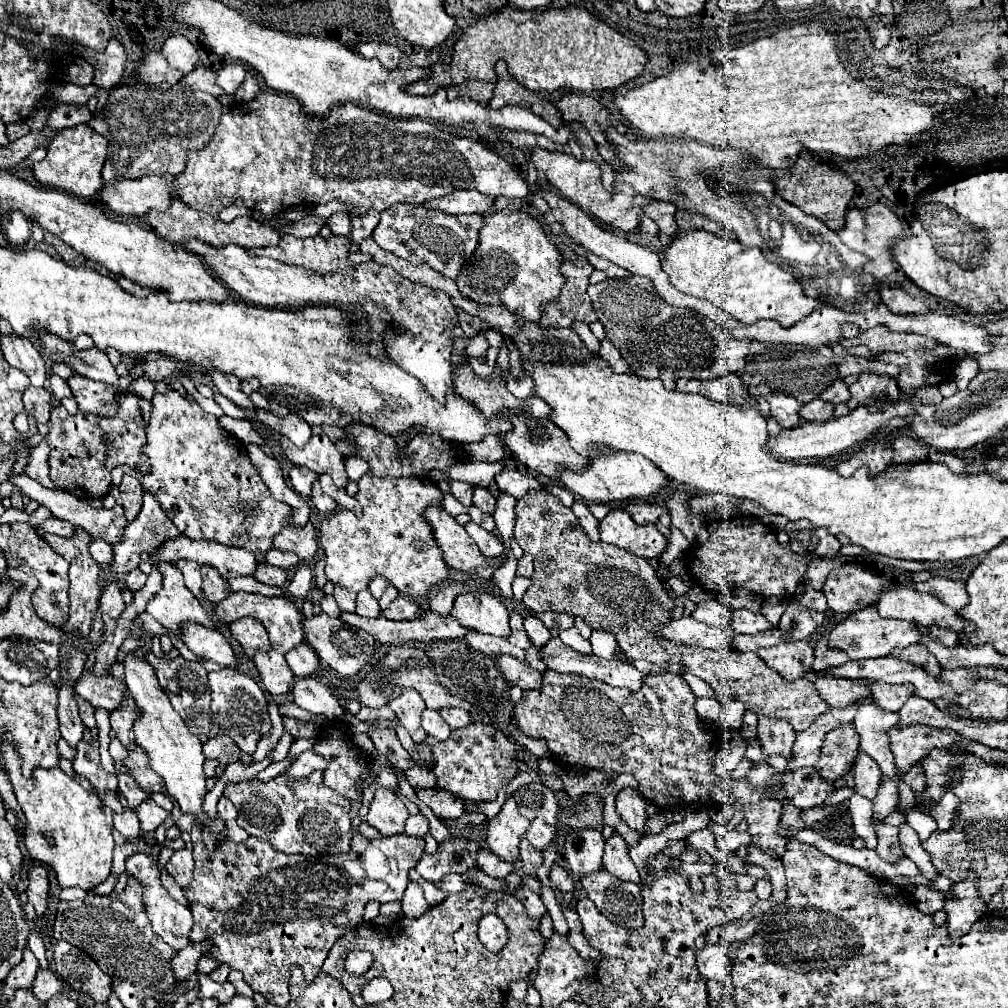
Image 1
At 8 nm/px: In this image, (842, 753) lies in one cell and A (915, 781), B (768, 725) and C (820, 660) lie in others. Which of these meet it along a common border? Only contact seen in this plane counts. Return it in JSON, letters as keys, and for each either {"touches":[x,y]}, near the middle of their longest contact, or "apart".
{"A":"apart","B":"apart","C":"apart"}

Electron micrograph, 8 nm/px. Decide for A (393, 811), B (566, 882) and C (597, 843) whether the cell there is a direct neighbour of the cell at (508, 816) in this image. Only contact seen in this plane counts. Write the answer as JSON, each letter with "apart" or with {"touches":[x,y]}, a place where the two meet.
{"A":"apart","B":"apart","C":"apart"}

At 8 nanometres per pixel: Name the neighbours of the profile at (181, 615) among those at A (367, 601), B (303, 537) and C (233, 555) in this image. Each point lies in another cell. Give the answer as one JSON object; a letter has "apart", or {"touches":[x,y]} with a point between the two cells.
{"A":"apart","B":"apart","C":{"touches":[167,561]}}

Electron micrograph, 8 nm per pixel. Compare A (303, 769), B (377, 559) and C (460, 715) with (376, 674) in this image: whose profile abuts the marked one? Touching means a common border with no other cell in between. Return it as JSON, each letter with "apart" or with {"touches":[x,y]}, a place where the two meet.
{"A":"apart","B":"apart","C":{"touches":[456,706]}}

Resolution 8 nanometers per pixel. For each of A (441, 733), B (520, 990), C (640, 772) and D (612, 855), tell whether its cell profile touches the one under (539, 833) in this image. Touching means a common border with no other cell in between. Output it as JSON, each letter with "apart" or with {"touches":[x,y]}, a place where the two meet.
{"A":"apart","B":"apart","C":"apart","D":"apart"}

